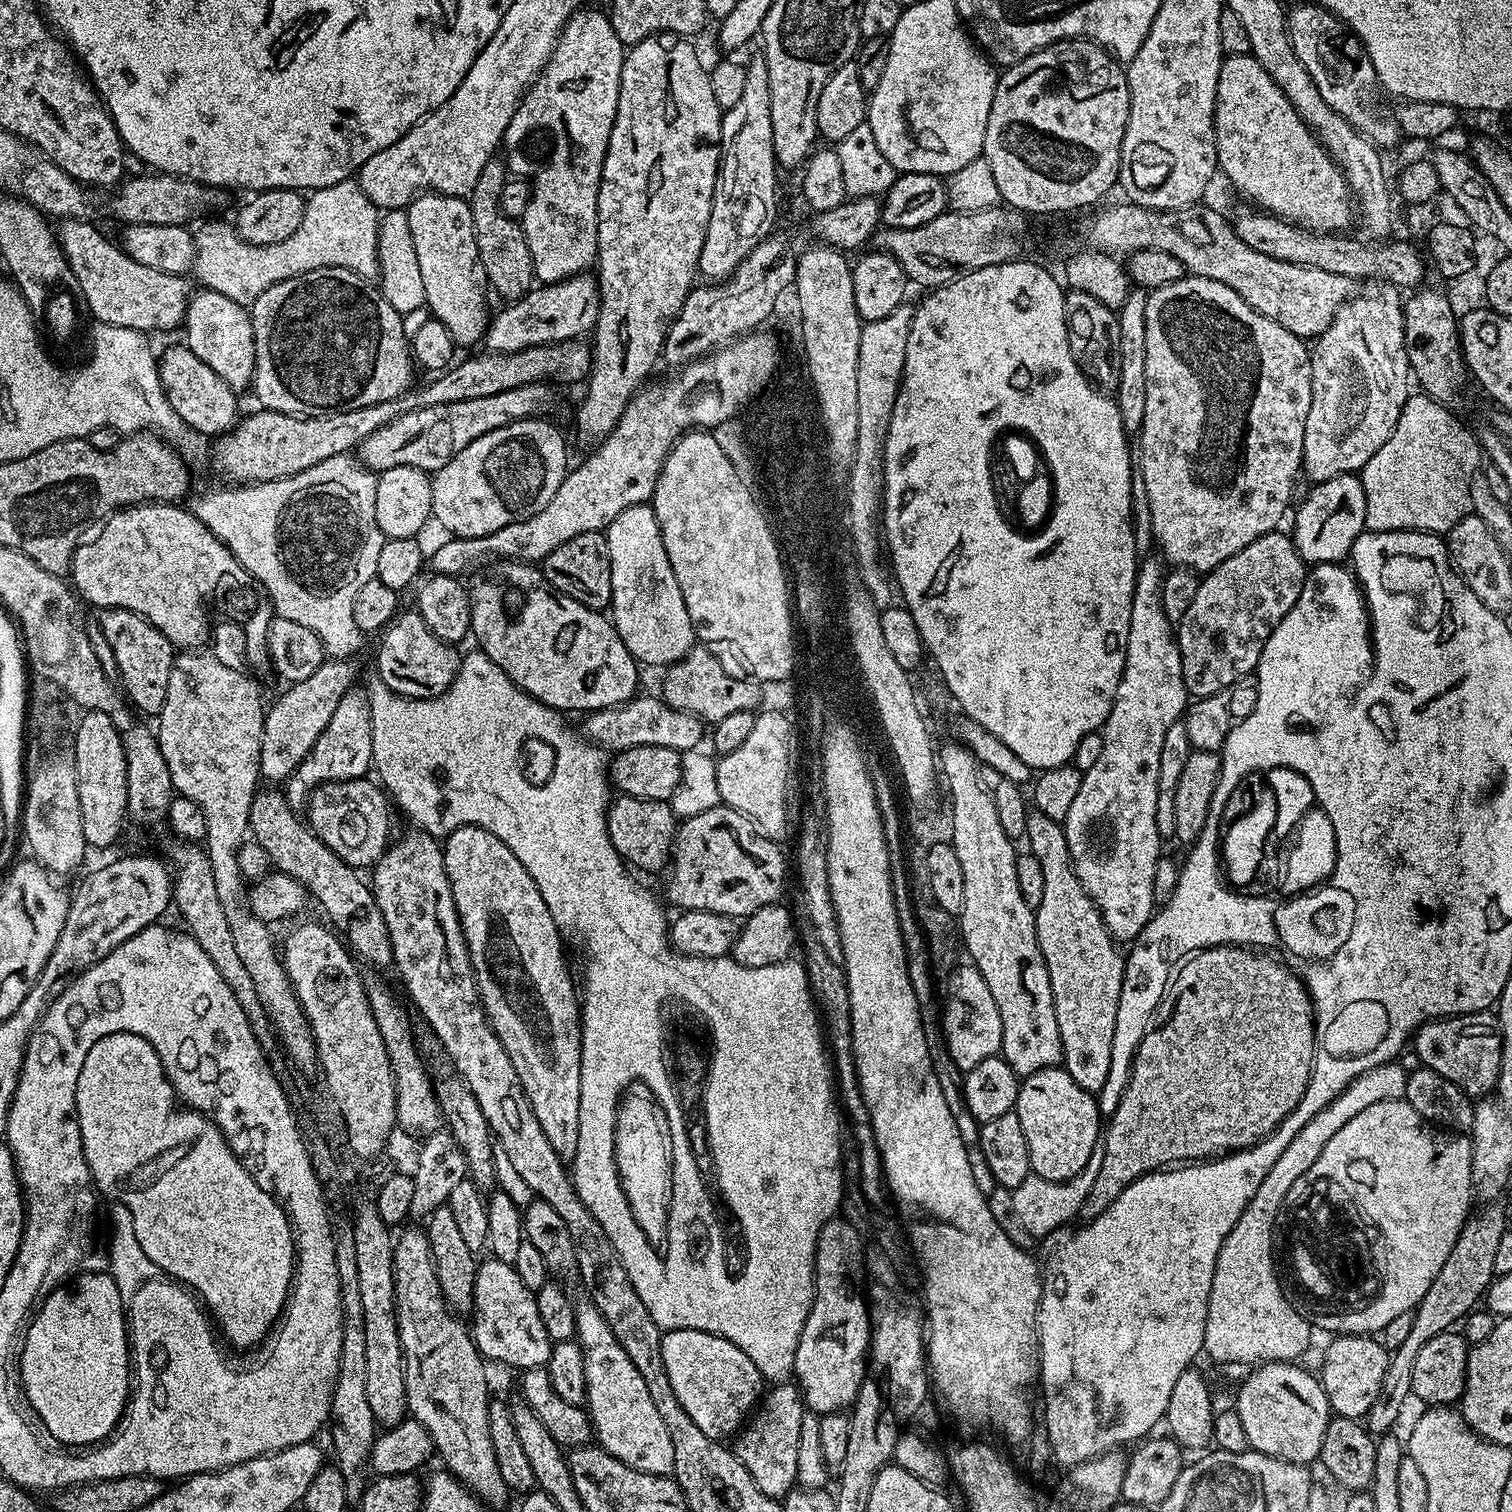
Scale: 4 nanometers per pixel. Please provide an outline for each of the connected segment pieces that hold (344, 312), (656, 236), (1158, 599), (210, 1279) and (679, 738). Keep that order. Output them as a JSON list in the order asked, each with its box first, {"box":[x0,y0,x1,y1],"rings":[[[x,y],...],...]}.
[{"box":[250,268,414,416],"rings":[[[319,268],[310,270],[301,276],[286,278],[274,286],[267,288],[260,297],[250,306],[252,317],[252,330],[254,338],[254,350],[256,351],[256,369],[252,375],[250,392],[256,395],[256,400],[261,409],[269,412],[281,412],[291,416],[323,416],[330,412],[345,412],[346,410],[358,410],[362,406],[374,406],[378,402],[386,402],[398,398],[402,393],[413,387],[412,368],[414,361],[410,351],[409,337],[403,332],[403,315],[386,298],[381,296],[371,283],[366,282],[365,277],[354,274],[345,268]]]},{"box":[576,32,718,446],"rings":[[[660,32],[657,36],[648,36],[643,44],[635,45],[634,50],[627,53],[622,74],[620,75],[620,111],[612,124],[612,143],[604,159],[604,174],[602,187],[596,203],[596,247],[598,249],[598,264],[604,267],[602,276],[602,315],[596,320],[594,337],[594,371],[587,377],[588,393],[580,404],[576,414],[580,417],[577,426],[578,435],[589,436],[592,446],[599,445],[618,426],[626,406],[633,396],[640,391],[641,385],[649,379],[648,375],[655,366],[655,360],[661,359],[664,350],[664,339],[668,336],[668,327],[676,320],[676,315],[682,310],[688,293],[694,287],[694,279],[698,276],[699,255],[702,254],[701,241],[707,236],[710,197],[715,192],[715,180],[718,169],[718,102],[714,102],[714,90],[710,90],[709,69],[704,68],[700,56],[695,52],[693,41],[671,32]]]},{"box":[1062,559,1190,942],"rings":[[[1141,559],[1136,569],[1124,673],[1118,682],[1114,706],[1102,729],[1102,754],[1098,762],[1083,773],[1082,786],[1078,786],[1078,794],[1070,805],[1070,814],[1066,814],[1062,822],[1074,874],[1084,887],[1085,894],[1096,904],[1108,933],[1116,942],[1135,940],[1154,911],[1154,866],[1162,858],[1162,838],[1156,825],[1158,757],[1162,755],[1162,738],[1166,738],[1166,730],[1177,724],[1190,703],[1186,682],[1182,678],[1182,658],[1176,645],[1174,624],[1166,618],[1166,610],[1162,610],[1166,564],[1163,559],[1155,559]]]},{"box":[80,1032,294,1348],"rings":[[[127,1032],[127,1033],[126,1033],[126,1034],[122,1034],[122,1035],[121,1035],[121,1036],[112,1036],[112,1039],[106,1039],[106,1040],[104,1040],[104,1041],[103,1041],[103,1043],[100,1043],[100,1044],[97,1044],[97,1045],[96,1045],[96,1048],[93,1048],[93,1050],[92,1050],[92,1053],[90,1053],[90,1055],[89,1055],[89,1056],[88,1056],[88,1064],[84,1064],[84,1073],[83,1073],[83,1074],[81,1074],[81,1075],[80,1075],[80,1117],[81,1117],[81,1124],[84,1124],[84,1145],[86,1145],[86,1147],[88,1147],[88,1160],[89,1160],[89,1161],[90,1161],[90,1162],[91,1162],[91,1164],[92,1164],[92,1172],[96,1172],[96,1180],[100,1180],[100,1188],[105,1188],[105,1189],[106,1189],[106,1190],[107,1190],[107,1191],[108,1191],[108,1192],[113,1192],[113,1193],[114,1193],[114,1194],[119,1194],[119,1196],[121,1196],[121,1197],[122,1197],[122,1198],[123,1198],[123,1199],[124,1199],[124,1200],[128,1200],[128,1204],[131,1204],[131,1208],[133,1208],[133,1209],[134,1209],[134,1211],[135,1211],[135,1234],[138,1234],[138,1239],[140,1239],[140,1241],[141,1241],[141,1242],[142,1242],[142,1250],[143,1250],[143,1251],[146,1251],[146,1253],[147,1253],[147,1256],[152,1256],[152,1260],[160,1260],[160,1264],[164,1264],[164,1268],[168,1268],[168,1272],[176,1272],[176,1276],[184,1276],[184,1286],[187,1286],[187,1287],[188,1287],[188,1288],[189,1288],[189,1289],[191,1289],[191,1291],[192,1291],[192,1292],[193,1292],[193,1293],[195,1293],[195,1295],[196,1295],[196,1296],[197,1296],[197,1297],[199,1297],[199,1299],[200,1299],[200,1300],[201,1300],[201,1301],[203,1301],[203,1303],[204,1303],[204,1304],[205,1304],[205,1305],[206,1305],[206,1308],[207,1308],[207,1311],[208,1311],[208,1312],[209,1312],[209,1313],[211,1313],[211,1315],[212,1315],[212,1316],[213,1316],[213,1317],[214,1317],[214,1320],[215,1320],[215,1316],[214,1316],[214,1315],[216,1315],[216,1320],[217,1320],[217,1321],[216,1321],[216,1320],[215,1320],[215,1323],[216,1323],[216,1324],[217,1324],[217,1325],[218,1325],[218,1328],[219,1328],[219,1324],[218,1324],[218,1323],[220,1323],[220,1328],[221,1328],[221,1330],[222,1330],[222,1331],[224,1331],[224,1336],[225,1336],[225,1338],[226,1338],[226,1339],[228,1339],[228,1340],[229,1340],[229,1342],[230,1342],[230,1343],[232,1343],[232,1344],[233,1344],[233,1346],[234,1346],[234,1347],[236,1347],[236,1348],[252,1348],[252,1347],[254,1347],[254,1346],[255,1346],[255,1344],[256,1344],[256,1343],[258,1343],[258,1342],[259,1342],[259,1340],[260,1340],[260,1339],[262,1339],[262,1338],[263,1338],[263,1336],[264,1336],[264,1335],[266,1335],[266,1334],[267,1334],[267,1332],[268,1332],[268,1331],[270,1331],[270,1332],[269,1332],[269,1333],[271,1333],[271,1332],[272,1332],[272,1331],[273,1331],[273,1328],[274,1328],[274,1325],[275,1325],[275,1324],[276,1324],[276,1323],[277,1323],[277,1321],[279,1321],[279,1320],[280,1320],[280,1319],[281,1319],[281,1316],[282,1316],[282,1313],[283,1313],[283,1311],[284,1311],[284,1309],[285,1309],[285,1307],[286,1307],[286,1305],[287,1305],[287,1303],[288,1303],[288,1293],[289,1293],[289,1291],[290,1291],[290,1289],[291,1289],[291,1286],[292,1286],[292,1282],[293,1282],[293,1279],[294,1279],[294,1233],[293,1233],[293,1231],[292,1231],[292,1226],[291,1226],[291,1223],[289,1223],[289,1224],[288,1224],[288,1223],[287,1223],[287,1222],[286,1222],[286,1221],[285,1221],[285,1220],[284,1220],[284,1216],[280,1216],[280,1208],[276,1208],[276,1204],[272,1204],[272,1200],[268,1200],[268,1196],[264,1196],[264,1192],[260,1192],[260,1188],[256,1188],[256,1185],[255,1185],[255,1184],[252,1184],[252,1180],[250,1180],[250,1179],[248,1179],[248,1176],[245,1176],[245,1175],[244,1175],[244,1170],[243,1170],[243,1169],[242,1169],[242,1168],[240,1168],[240,1165],[239,1165],[239,1164],[236,1164],[236,1161],[235,1161],[235,1160],[233,1160],[233,1158],[232,1158],[232,1156],[229,1156],[229,1151],[227,1151],[227,1150],[226,1150],[226,1148],[225,1148],[225,1146],[224,1146],[224,1143],[225,1143],[225,1142],[224,1142],[224,1141],[222,1141],[222,1140],[220,1140],[220,1138],[221,1138],[221,1137],[220,1137],[220,1136],[219,1136],[219,1135],[218,1135],[218,1126],[217,1126],[217,1125],[216,1125],[216,1124],[215,1124],[215,1123],[214,1123],[214,1122],[206,1122],[206,1118],[201,1118],[201,1116],[199,1116],[199,1115],[198,1115],[198,1116],[193,1116],[193,1115],[191,1115],[191,1114],[189,1114],[189,1112],[188,1112],[188,1111],[187,1111],[187,1112],[185,1112],[185,1113],[183,1113],[183,1112],[175,1112],[175,1111],[174,1111],[174,1109],[173,1109],[173,1106],[172,1106],[172,1092],[170,1092],[170,1091],[169,1091],[169,1088],[168,1088],[168,1084],[165,1084],[165,1077],[164,1077],[164,1076],[163,1076],[163,1075],[161,1075],[161,1069],[160,1069],[160,1063],[157,1063],[157,1059],[158,1059],[158,1054],[157,1054],[157,1053],[156,1053],[156,1051],[155,1051],[155,1050],[154,1050],[154,1046],[153,1046],[153,1045],[152,1045],[152,1043],[150,1043],[150,1042],[149,1042],[149,1041],[148,1041],[148,1040],[147,1040],[147,1039],[146,1039],[146,1038],[142,1038],[142,1037],[141,1037],[141,1036],[139,1036],[139,1035],[138,1035],[138,1034],[130,1034],[130,1033],[129,1033],[129,1032]]]},{"box":[583,695,706,754],"rings":[[[637,695],[615,708],[589,713],[583,720],[585,720],[583,735],[598,748],[614,754],[644,745],[669,746],[681,752],[695,750],[701,745],[703,734],[704,737],[706,734],[703,721],[684,711],[674,710],[657,695],[656,697]]]}]

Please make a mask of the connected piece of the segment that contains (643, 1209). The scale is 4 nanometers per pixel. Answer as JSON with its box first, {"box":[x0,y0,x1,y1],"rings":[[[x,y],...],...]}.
{"box":[612,1084,668,1240],"rings":[[[633,1084],[616,1105],[616,1129],[612,1148],[616,1151],[616,1169],[620,1175],[620,1184],[624,1187],[626,1202],[632,1205],[634,1222],[644,1224],[644,1232],[648,1232],[652,1240],[660,1240],[664,1228],[668,1176],[666,1135],[664,1128],[660,1128],[660,1116],[656,1116],[652,1100],[648,1100],[648,1092]]]}

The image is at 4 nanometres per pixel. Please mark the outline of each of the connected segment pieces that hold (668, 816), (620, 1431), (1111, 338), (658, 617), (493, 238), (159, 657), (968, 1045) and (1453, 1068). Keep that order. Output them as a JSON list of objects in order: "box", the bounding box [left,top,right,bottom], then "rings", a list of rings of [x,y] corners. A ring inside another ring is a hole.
[{"box":[606,794,678,872],"rings":[[[620,794],[609,803],[606,815],[608,837],[621,860],[631,865],[633,869],[641,868],[644,872],[656,872],[663,864],[665,867],[669,863],[672,846],[676,839],[678,817],[672,812],[668,802],[643,800]]]},{"box":[575,1294,674,1476],"rings":[[[586,1294],[575,1297],[576,1335],[581,1350],[584,1351],[584,1369],[586,1370],[586,1390],[588,1399],[586,1411],[592,1420],[592,1431],[599,1447],[618,1458],[626,1466],[639,1472],[655,1476],[672,1476],[674,1473],[674,1442],[662,1423],[654,1401],[650,1399],[650,1390],[646,1390],[646,1381],[638,1374],[638,1366],[630,1362],[626,1350],[614,1336],[614,1330],[606,1318],[592,1304]]]},{"box":[1064,291,1118,393],"rings":[[[1069,291],[1064,297],[1064,321],[1068,327],[1068,341],[1074,362],[1084,375],[1088,377],[1091,383],[1105,393],[1115,393],[1118,386],[1118,322],[1116,321],[1117,313],[1111,308],[1107,308],[1098,298],[1090,298],[1090,294],[1085,292]]]},{"box":[606,503,697,665],"rings":[[[651,503],[630,506],[614,518],[606,529],[610,546],[610,582],[612,598],[610,601],[610,619],[616,625],[622,642],[626,642],[626,650],[641,665],[676,664],[697,643],[696,631],[690,622],[690,614],[686,610],[686,602],[682,602],[682,590],[678,590],[678,578],[674,578],[674,570],[670,566],[670,558],[666,558],[666,546],[662,542],[662,534],[658,526],[658,518],[654,514]]]},{"box":[468,158,536,301],"rings":[[[493,158],[482,166],[482,174],[478,174],[478,182],[474,182],[474,190],[468,200],[474,222],[474,234],[478,242],[478,254],[488,275],[488,282],[493,293],[505,296],[505,301],[521,300],[531,292],[536,280],[534,261],[530,258],[530,246],[526,246],[526,234],[523,227],[513,217],[507,216],[500,209],[500,199],[504,184],[510,179],[510,173],[500,158]]]},{"box":[98,608,174,718],"rings":[[[109,608],[99,613],[98,627],[114,650],[114,659],[120,671],[119,683],[137,713],[145,712],[152,718],[159,717],[166,702],[166,686],[170,682],[170,670],[174,649],[170,641],[138,613],[128,608]]]},{"box":[942,966,1002,1074],"rings":[[[975,966],[967,967],[957,967],[947,977],[948,1001],[942,1004],[944,1041],[948,1043],[950,1058],[954,1058],[956,1067],[964,1074],[978,1066],[978,1062],[997,1055],[1002,1042],[1002,1018],[994,994],[990,994],[990,986],[986,986],[986,978],[982,978],[979,970]]]},{"box":[1414,1010,1502,1098],"rings":[[[1488,1010],[1430,1020],[1414,1033],[1414,1051],[1421,1065],[1457,1084],[1470,1098],[1487,1097],[1484,1095],[1497,1087],[1502,1044],[1497,1017]]]}]

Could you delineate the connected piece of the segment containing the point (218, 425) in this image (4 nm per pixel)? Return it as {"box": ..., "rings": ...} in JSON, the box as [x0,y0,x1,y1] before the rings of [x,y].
{"box":[158,346,237,438],"rings":[[[187,346],[172,348],[169,352],[160,352],[158,356],[158,367],[160,370],[160,381],[164,387],[166,398],[170,406],[193,430],[200,433],[201,437],[211,438],[219,437],[221,434],[229,431],[237,423],[236,416],[236,396],[237,393],[198,354],[194,354]]]}

